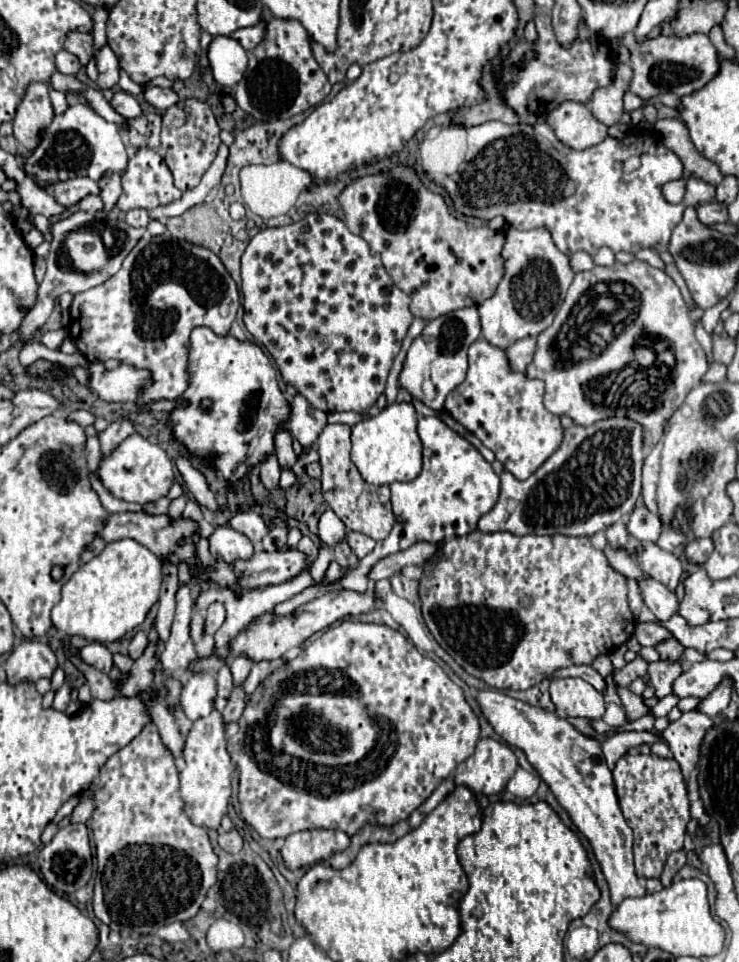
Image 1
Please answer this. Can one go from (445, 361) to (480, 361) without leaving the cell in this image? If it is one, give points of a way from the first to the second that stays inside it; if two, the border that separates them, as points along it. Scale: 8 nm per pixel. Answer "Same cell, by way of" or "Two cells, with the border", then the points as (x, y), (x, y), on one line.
Two cells, with the border (481, 337), (471, 344), (469, 369), (465, 381), (459, 384), (454, 389), (453, 394), (448, 395), (445, 400), (444, 411), (447, 411), (452, 416)

